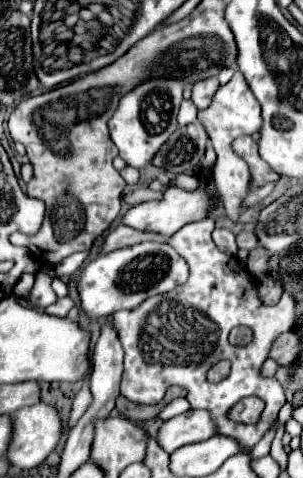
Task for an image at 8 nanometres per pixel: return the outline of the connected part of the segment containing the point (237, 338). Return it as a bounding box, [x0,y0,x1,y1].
[229,328,253,346]

